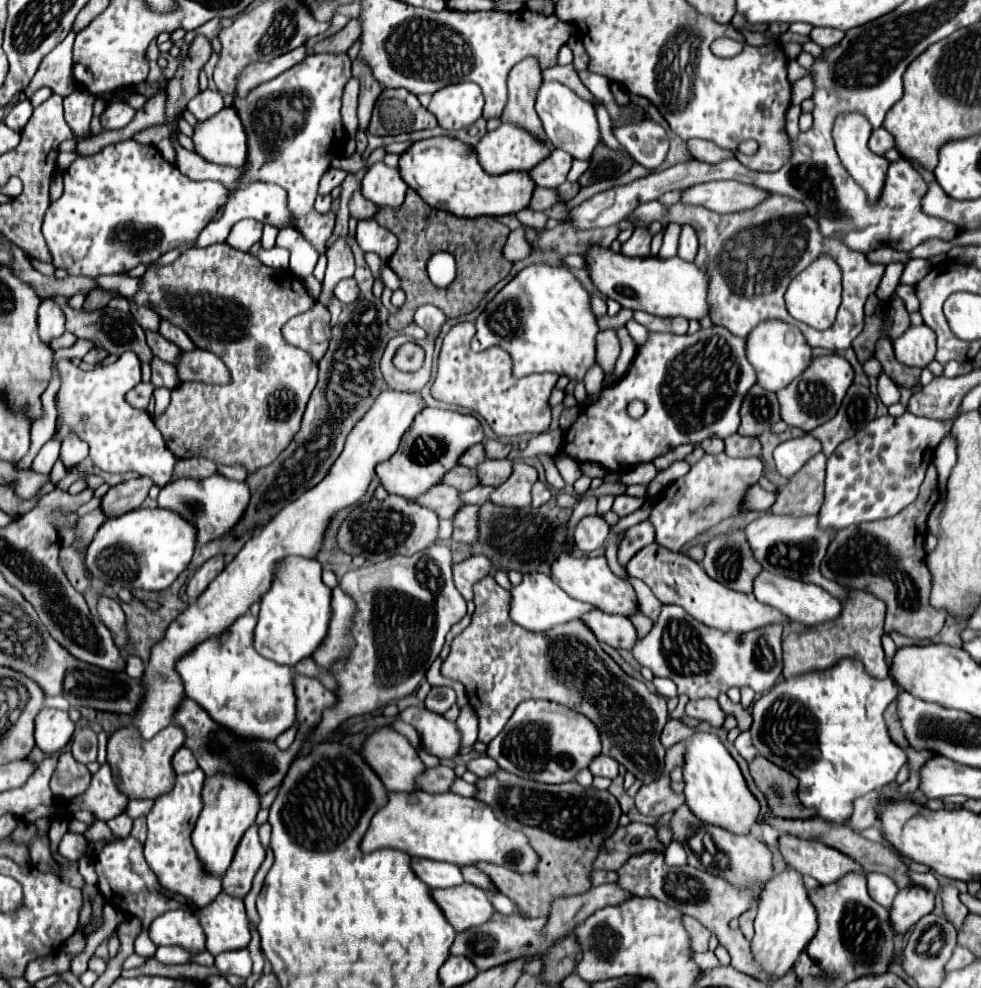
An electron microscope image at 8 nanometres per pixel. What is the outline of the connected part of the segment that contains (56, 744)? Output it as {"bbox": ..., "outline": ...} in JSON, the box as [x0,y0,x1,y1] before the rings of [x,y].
{"bbox":[35,708,75,754],"outline":[[[43,708],[35,718],[35,744],[45,754],[61,752],[75,730],[75,724],[69,720],[67,712]]]}

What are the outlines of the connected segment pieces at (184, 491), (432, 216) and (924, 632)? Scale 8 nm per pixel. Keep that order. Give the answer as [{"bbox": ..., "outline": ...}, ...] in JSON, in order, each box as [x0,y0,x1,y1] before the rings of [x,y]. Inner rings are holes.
[{"bbox":[157,474,249,544],"outline":[[[215,474],[203,480],[195,478],[179,478],[169,484],[165,484],[157,496],[157,506],[165,510],[173,510],[181,518],[185,518],[189,524],[197,530],[197,540],[201,544],[207,544],[211,540],[221,538],[231,530],[231,526],[237,524],[241,518],[245,506],[249,502],[249,486],[245,480],[231,480],[223,474]]]},{"bbox":[375,188,511,330],"outline":[[[407,188],[403,206],[399,206],[399,210],[391,206],[377,208],[375,220],[381,226],[389,228],[399,238],[399,248],[387,260],[389,268],[401,278],[403,282],[401,288],[407,294],[407,300],[399,310],[401,314],[391,316],[389,324],[395,330],[401,330],[403,326],[413,322],[415,310],[423,304],[433,304],[441,308],[443,312],[449,312],[449,318],[459,318],[463,314],[469,314],[471,310],[479,306],[485,294],[497,282],[501,282],[511,270],[511,262],[507,262],[501,254],[505,238],[511,230],[505,224],[501,224],[497,218],[491,218],[491,216],[457,218],[455,214],[447,210],[437,210],[437,208],[427,206],[427,202],[423,202],[423,198],[415,190]],[[439,250],[451,252],[457,260],[457,278],[447,288],[437,288],[435,284],[431,284],[427,270],[425,270],[425,264],[431,258],[431,254]]]},{"bbox":[821,464,947,638],"outline":[[[931,464],[913,504],[893,518],[863,522],[835,534],[821,562],[821,574],[841,586],[863,590],[887,604],[885,632],[899,632],[909,638],[933,638],[941,632],[947,610],[935,610],[929,602],[931,572],[925,566],[923,542],[927,536],[927,516],[937,502],[937,470]]]}]

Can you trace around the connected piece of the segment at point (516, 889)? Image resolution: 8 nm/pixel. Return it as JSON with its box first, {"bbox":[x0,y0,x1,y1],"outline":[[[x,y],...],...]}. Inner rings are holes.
{"bbox":[477,770,621,916],"outline":[[[499,770],[491,778],[481,778],[477,788],[477,800],[489,804],[501,822],[527,834],[531,846],[541,856],[537,872],[525,876],[501,866],[477,864],[477,868],[495,882],[499,892],[503,890],[503,894],[517,904],[521,916],[549,916],[551,902],[555,902],[555,898],[585,894],[593,886],[593,862],[603,848],[603,842],[619,828],[621,808],[613,794],[607,790],[601,792],[593,786],[583,788],[577,782],[557,786],[541,784],[535,780],[517,778],[505,770]]]}

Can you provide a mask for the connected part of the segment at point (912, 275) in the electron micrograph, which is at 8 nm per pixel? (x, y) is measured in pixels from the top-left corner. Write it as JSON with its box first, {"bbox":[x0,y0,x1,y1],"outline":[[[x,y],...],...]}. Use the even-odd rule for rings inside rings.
{"bbox":[901,258,931,284],"outline":[[[915,258],[909,260],[905,264],[905,272],[901,276],[901,284],[917,284],[921,278],[925,278],[925,274],[931,270],[931,262],[923,260],[923,258]]]}

